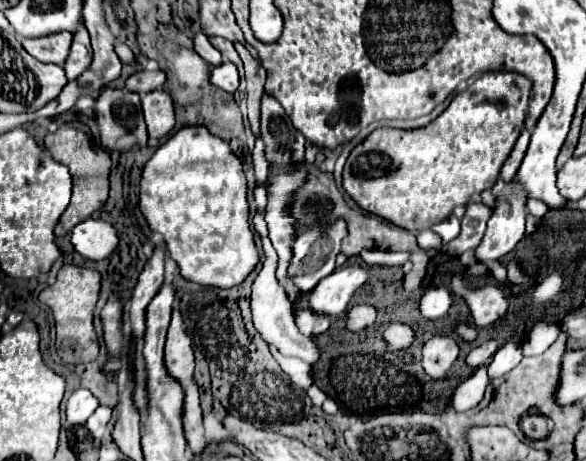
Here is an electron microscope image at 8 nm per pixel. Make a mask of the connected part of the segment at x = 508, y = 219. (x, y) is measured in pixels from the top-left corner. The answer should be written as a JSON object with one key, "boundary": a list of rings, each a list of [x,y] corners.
{"boundary":[[[496,180],[496,184],[492,186],[492,194],[496,198],[496,206],[492,210],[492,216],[488,220],[488,228],[486,228],[486,234],[480,242],[480,246],[476,248],[476,258],[480,262],[496,262],[500,260],[502,256],[506,256],[510,250],[514,250],[514,246],[522,240],[524,236],[524,228],[526,228],[526,202],[528,202],[528,196],[526,192],[516,186],[518,182],[512,180],[512,182],[504,182],[504,180]]]}

